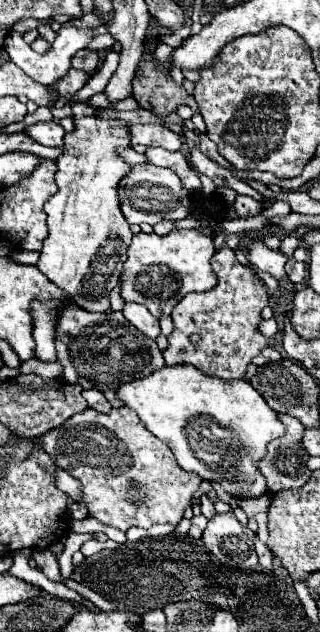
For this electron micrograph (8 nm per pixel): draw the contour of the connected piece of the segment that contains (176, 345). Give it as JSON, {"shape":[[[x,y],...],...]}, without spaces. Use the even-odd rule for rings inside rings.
{"shape":[[[229,247],[217,251],[212,257],[212,267],[218,277],[218,285],[208,293],[186,295],[172,311],[174,329],[168,337],[164,351],[166,365],[194,365],[206,375],[218,379],[240,379],[246,375],[246,365],[270,345],[268,337],[258,333],[260,313],[268,305],[268,291],[250,267],[240,265],[235,251]],[[198,333],[198,341],[190,341],[190,335]]]}

